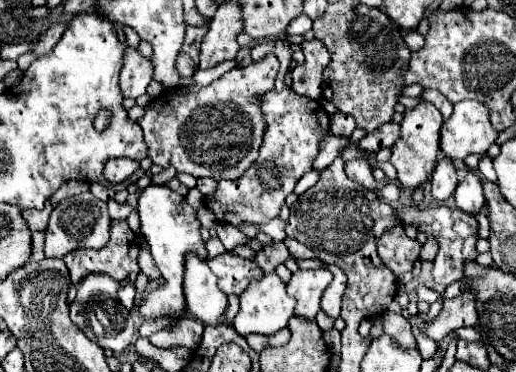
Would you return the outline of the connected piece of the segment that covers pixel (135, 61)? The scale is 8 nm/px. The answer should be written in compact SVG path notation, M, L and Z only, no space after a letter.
M127 47L123 55L123 69L121 69L121 81L119 81L123 97L137 99L139 95L145 93L151 79L153 79L151 59L145 59L137 49Z

